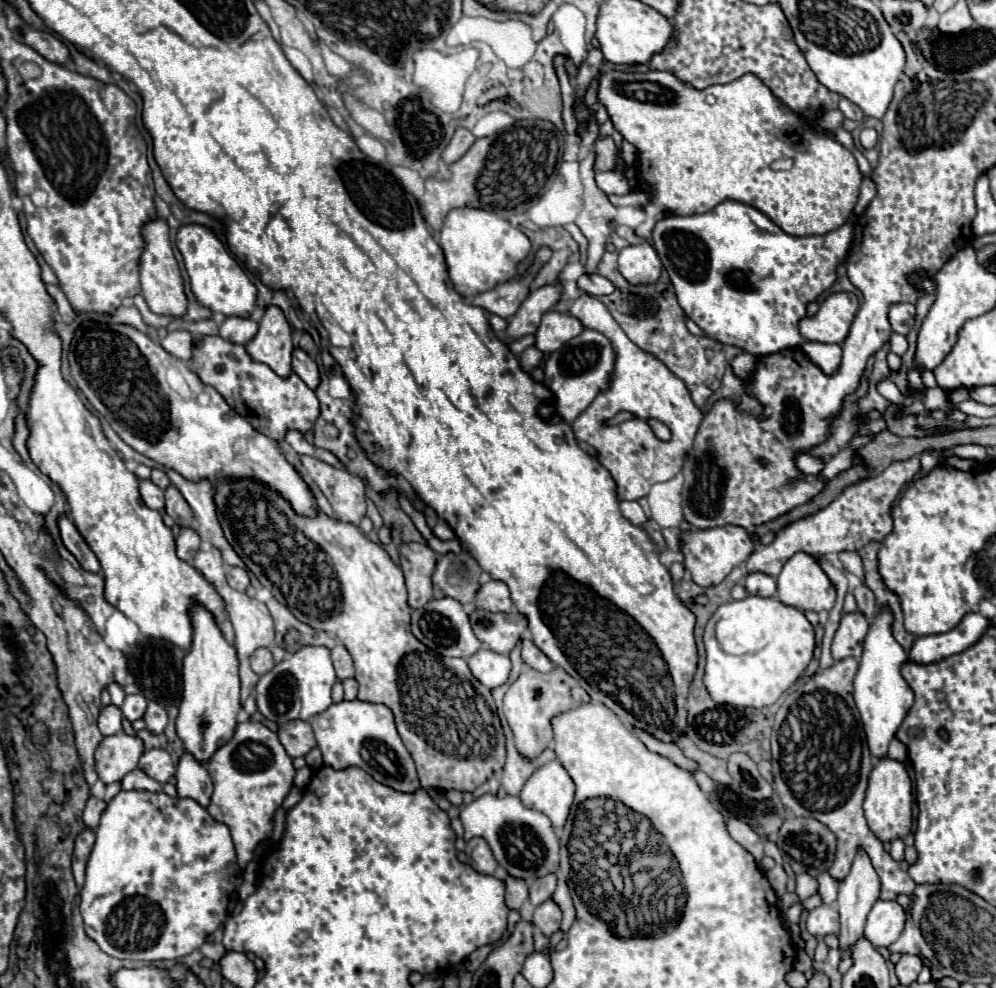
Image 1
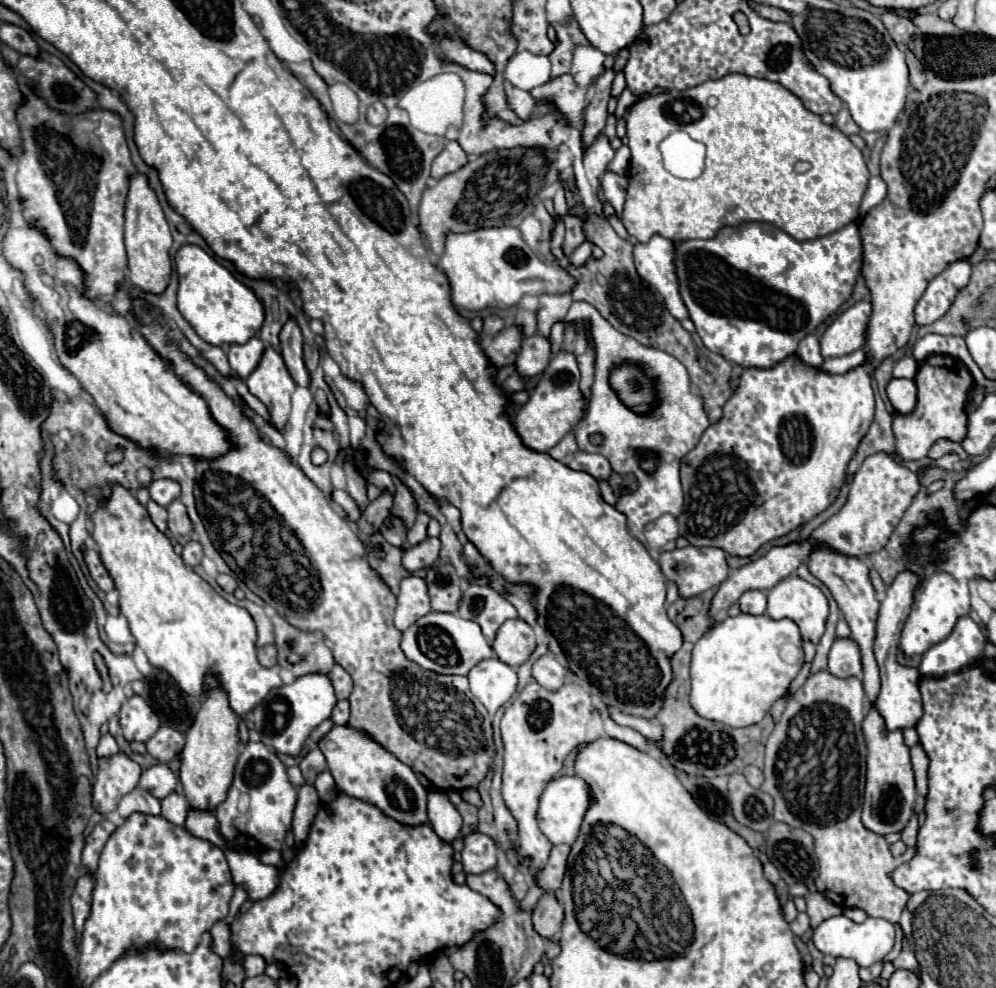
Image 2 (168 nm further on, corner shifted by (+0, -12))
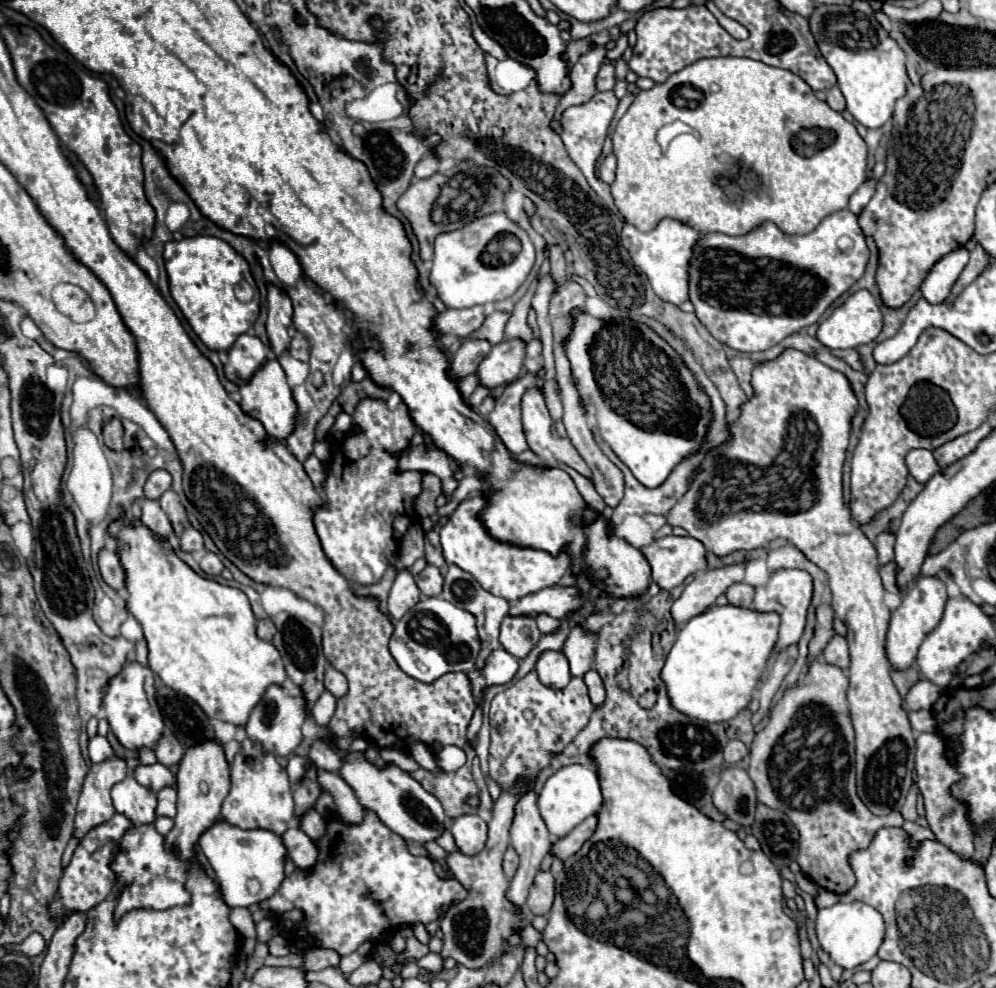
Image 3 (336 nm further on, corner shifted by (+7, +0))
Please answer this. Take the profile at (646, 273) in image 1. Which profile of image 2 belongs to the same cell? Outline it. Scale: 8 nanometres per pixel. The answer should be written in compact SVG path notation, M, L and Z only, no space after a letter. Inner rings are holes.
M655 235L651 237L649 243L637 243L633 255L639 277L653 285L667 299L667 309L671 311L671 315L683 321L687 319L687 309L679 297L673 249L675 249L673 241Z

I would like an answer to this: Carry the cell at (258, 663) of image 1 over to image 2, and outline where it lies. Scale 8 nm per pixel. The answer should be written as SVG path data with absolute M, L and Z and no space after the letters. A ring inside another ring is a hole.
M267 645L267 647L261 647L259 653L257 653L257 659L263 667L273 667L277 663L277 649L273 645Z

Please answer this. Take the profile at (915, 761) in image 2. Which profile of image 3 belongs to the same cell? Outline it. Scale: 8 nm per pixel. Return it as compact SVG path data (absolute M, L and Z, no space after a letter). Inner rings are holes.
M920 733L916 741L916 773L918 773L918 789L924 797L924 809L926 809L926 821L936 835L936 839L946 845L952 853L956 853L960 859L972 859L976 855L974 847L974 835L972 825L968 825L968 817L964 817L964 805L960 801L952 801L948 797L948 785L956 781L956 771L948 763L944 737L940 733Z

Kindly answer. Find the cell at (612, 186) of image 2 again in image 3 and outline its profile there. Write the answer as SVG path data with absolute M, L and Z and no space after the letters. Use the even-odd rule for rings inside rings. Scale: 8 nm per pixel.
M610 153L608 157L602 159L598 173L600 173L602 181L606 181L606 183L614 181L614 173L616 173L616 157L614 157L614 153Z

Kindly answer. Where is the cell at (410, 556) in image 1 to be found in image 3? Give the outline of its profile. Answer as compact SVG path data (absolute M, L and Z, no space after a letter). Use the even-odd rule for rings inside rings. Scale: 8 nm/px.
M408 571L396 575L394 585L388 595L388 613L392 619L400 619L412 605L420 601L420 589L414 583L414 577Z

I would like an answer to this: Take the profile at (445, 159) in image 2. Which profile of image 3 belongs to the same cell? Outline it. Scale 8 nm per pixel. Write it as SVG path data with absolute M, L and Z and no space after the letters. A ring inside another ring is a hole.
M426 155L426 157L422 157L420 163L416 165L414 177L416 177L416 179L428 179L428 177L432 177L432 175L438 171L438 165L440 165L440 161L436 161L436 157Z

